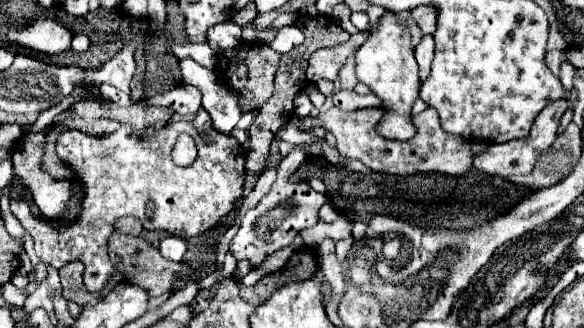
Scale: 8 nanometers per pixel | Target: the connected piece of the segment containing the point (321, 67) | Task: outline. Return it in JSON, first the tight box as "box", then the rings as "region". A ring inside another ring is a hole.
{"box":[306,31,366,83],"region":[[[366,31],[352,35],[346,43],[338,45],[338,47],[330,47],[330,49],[318,49],[316,53],[312,53],[310,57],[310,65],[306,69],[306,79],[310,83],[318,81],[318,79],[328,79],[334,81],[342,69],[342,65],[346,63],[348,55],[358,49],[358,45],[362,45],[362,41],[366,39]]]}

